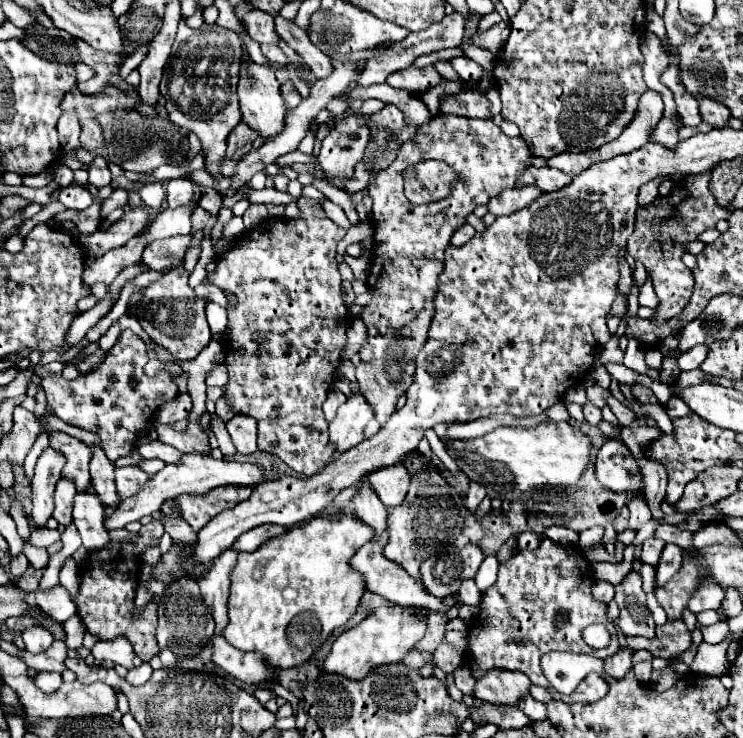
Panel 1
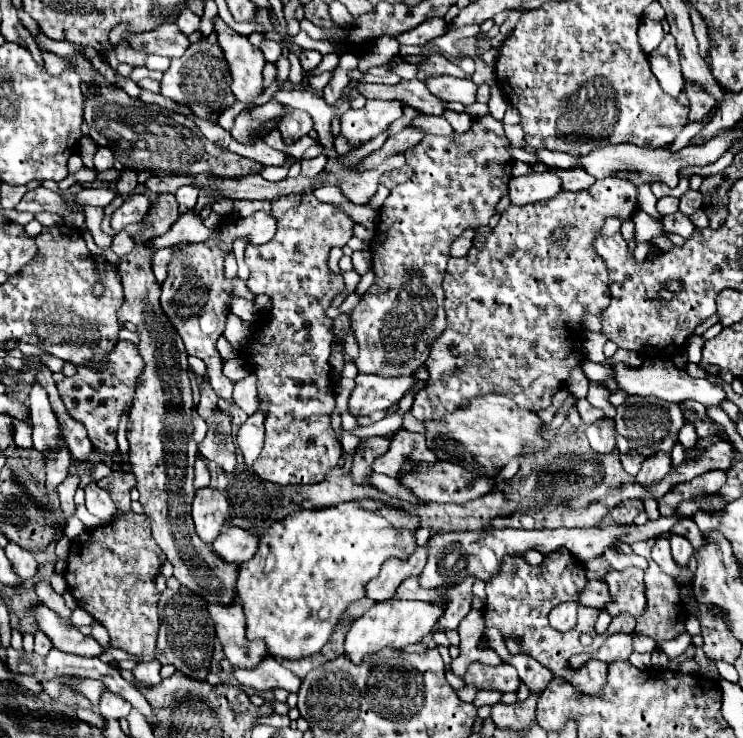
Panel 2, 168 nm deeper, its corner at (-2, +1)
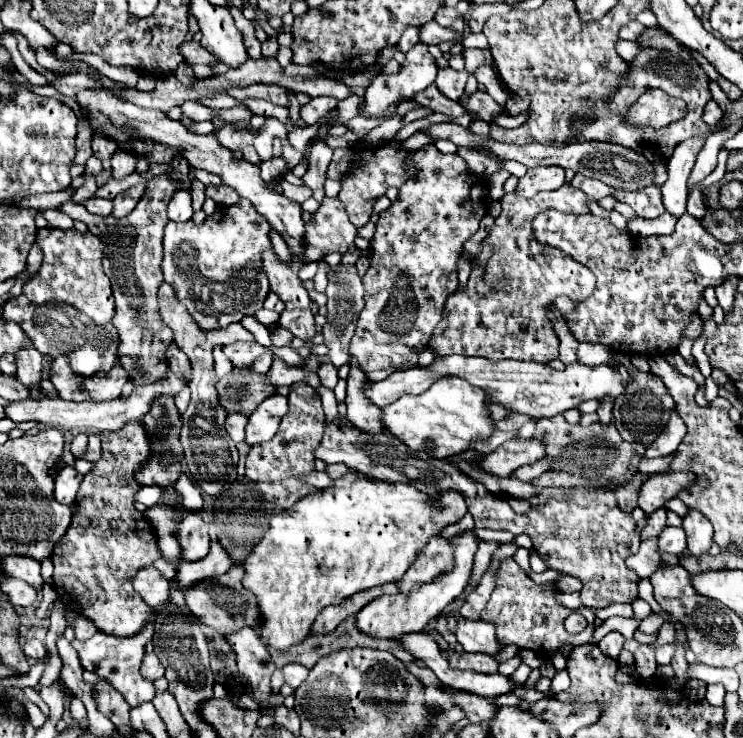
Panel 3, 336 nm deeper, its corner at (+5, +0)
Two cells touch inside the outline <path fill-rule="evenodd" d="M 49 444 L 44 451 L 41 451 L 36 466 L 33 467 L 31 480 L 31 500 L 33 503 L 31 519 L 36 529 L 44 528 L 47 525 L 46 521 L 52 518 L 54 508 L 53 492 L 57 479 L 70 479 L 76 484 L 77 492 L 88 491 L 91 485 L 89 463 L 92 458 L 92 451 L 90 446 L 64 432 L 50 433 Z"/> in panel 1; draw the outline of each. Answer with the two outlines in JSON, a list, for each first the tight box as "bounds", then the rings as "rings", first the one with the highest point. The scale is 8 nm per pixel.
[{"bounds":[49,432,92,492],"rings":[[[64,432],[50,433],[49,444],[61,451],[66,458],[66,464],[61,471],[61,478],[73,481],[76,484],[77,492],[88,491],[91,485],[89,463],[92,458],[92,451],[90,446]]]},{"bounds":[31,446,66,529],"rings":[[[46,446],[33,467],[31,480],[32,522],[36,529],[44,528],[54,508],[53,492],[57,479],[61,478],[61,471],[66,464],[66,458],[61,451]]]}]

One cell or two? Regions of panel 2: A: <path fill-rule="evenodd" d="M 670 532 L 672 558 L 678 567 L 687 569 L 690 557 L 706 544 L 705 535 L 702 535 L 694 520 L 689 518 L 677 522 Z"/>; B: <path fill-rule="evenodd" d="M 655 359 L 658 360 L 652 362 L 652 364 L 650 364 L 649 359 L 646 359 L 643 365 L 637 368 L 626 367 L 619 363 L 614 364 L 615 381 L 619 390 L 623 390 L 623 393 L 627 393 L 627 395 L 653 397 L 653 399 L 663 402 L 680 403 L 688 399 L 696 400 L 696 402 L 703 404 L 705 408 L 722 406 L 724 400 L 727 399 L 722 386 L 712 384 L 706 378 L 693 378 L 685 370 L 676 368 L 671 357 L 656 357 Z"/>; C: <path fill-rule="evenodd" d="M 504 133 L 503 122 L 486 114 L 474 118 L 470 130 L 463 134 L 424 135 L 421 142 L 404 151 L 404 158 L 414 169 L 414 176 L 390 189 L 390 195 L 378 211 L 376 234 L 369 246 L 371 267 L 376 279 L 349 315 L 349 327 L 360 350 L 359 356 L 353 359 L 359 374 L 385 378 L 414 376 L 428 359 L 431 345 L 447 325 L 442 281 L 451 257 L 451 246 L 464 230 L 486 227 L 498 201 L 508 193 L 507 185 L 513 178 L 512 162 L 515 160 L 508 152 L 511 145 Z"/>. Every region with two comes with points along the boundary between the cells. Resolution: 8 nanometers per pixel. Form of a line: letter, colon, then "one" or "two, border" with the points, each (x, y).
A: two, border (671, 534), (681, 534), (689, 542), (694, 552)
B: one
C: one

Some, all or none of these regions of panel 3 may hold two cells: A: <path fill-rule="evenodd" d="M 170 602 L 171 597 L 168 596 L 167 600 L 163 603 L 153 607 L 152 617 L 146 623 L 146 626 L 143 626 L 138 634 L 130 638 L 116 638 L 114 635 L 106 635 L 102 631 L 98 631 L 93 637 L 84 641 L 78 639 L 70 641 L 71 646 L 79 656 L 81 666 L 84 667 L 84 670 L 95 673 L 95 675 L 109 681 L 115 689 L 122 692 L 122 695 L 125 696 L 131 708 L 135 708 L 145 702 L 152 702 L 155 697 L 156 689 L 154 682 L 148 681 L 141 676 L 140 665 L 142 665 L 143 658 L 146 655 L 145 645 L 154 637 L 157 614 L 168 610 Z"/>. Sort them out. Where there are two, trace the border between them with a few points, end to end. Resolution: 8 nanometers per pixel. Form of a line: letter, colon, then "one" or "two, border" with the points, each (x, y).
A: one

